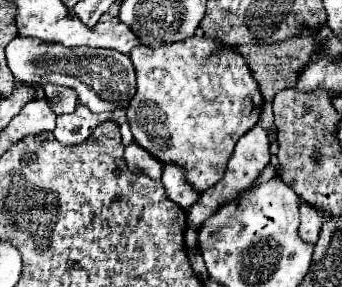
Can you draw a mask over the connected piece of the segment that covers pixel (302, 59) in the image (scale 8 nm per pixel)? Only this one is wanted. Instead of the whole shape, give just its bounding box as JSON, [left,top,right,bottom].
[234,37,316,101]

